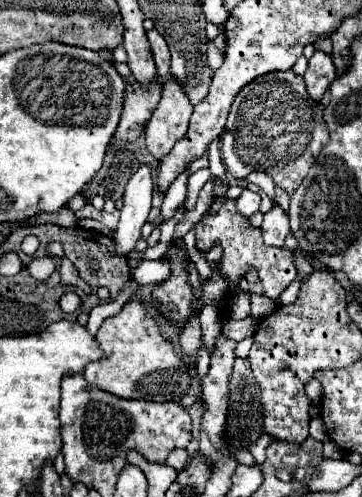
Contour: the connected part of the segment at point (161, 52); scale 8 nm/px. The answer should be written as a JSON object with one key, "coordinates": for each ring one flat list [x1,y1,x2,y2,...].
{"coordinates":[[149,30,147,38,149,38,151,52,153,52,153,58,157,64,157,72,161,76,161,80,165,80,165,78,169,78,169,64,171,64,167,42,165,42,165,38,161,38,161,34,157,30]]}

